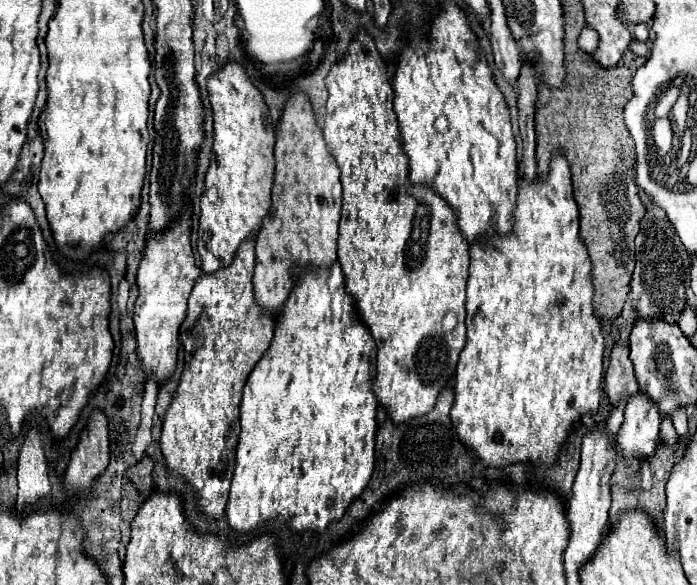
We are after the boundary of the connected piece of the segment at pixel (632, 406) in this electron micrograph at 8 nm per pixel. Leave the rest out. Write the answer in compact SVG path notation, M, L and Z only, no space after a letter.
M644 392L630 396L624 408L624 422L618 436L618 450L626 460L628 474L638 472L642 458L648 458L656 450L660 426L660 412L656 402L652 402Z

